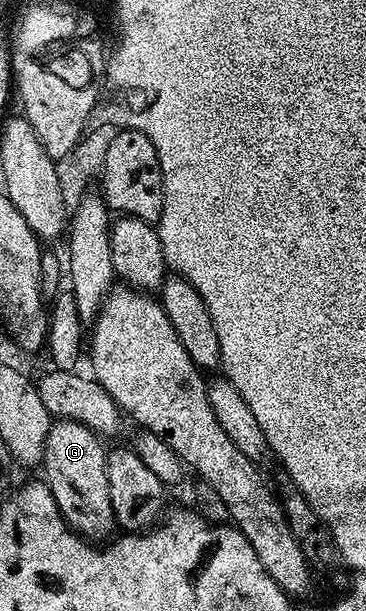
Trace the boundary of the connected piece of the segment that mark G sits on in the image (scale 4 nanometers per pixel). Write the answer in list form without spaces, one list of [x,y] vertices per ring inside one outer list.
[[[61,418],[55,420],[47,433],[47,441],[44,446],[44,462],[42,470],[45,482],[54,495],[55,503],[63,517],[77,534],[88,539],[99,539],[116,527],[113,517],[113,506],[110,502],[109,482],[106,478],[106,465],[108,464],[107,448],[103,447],[101,436],[95,431],[84,426],[74,419]]]

